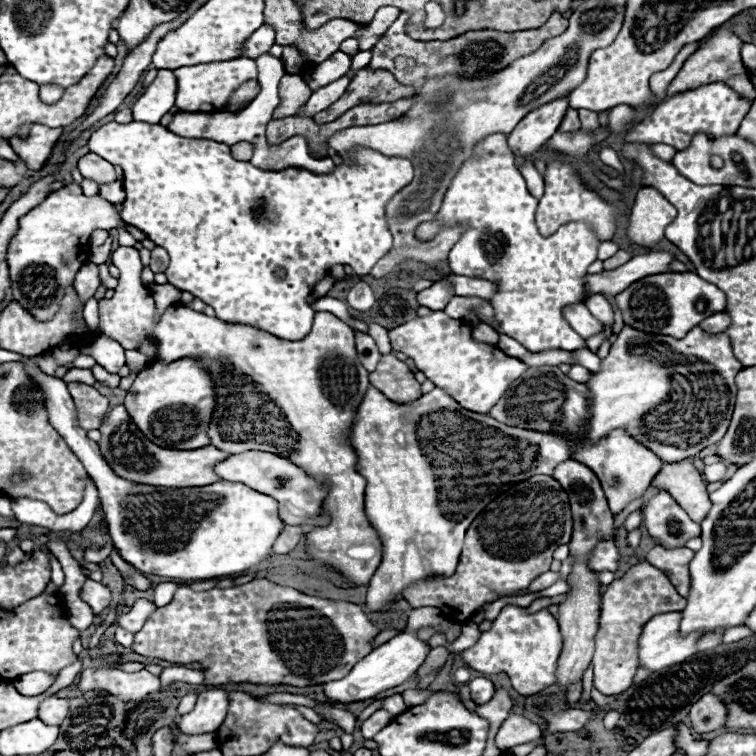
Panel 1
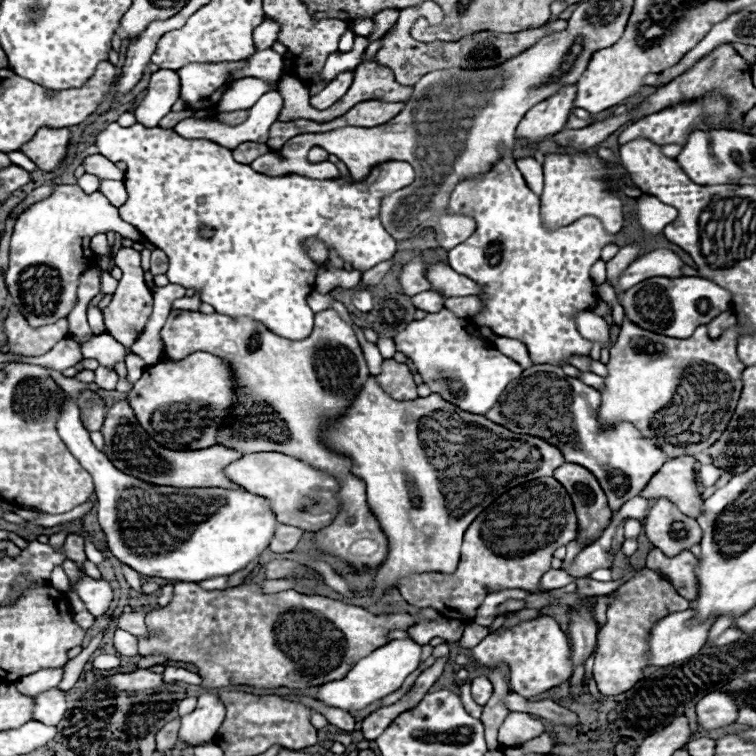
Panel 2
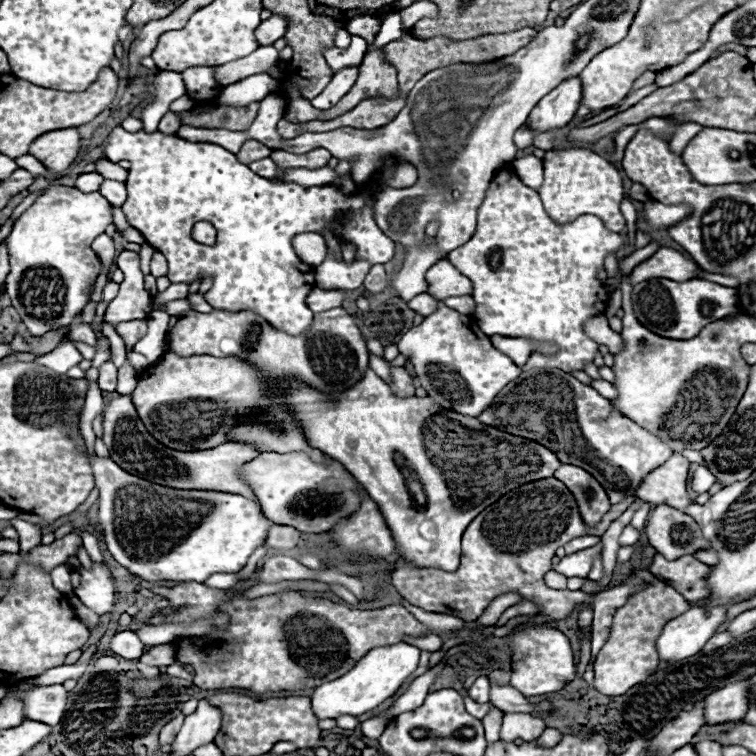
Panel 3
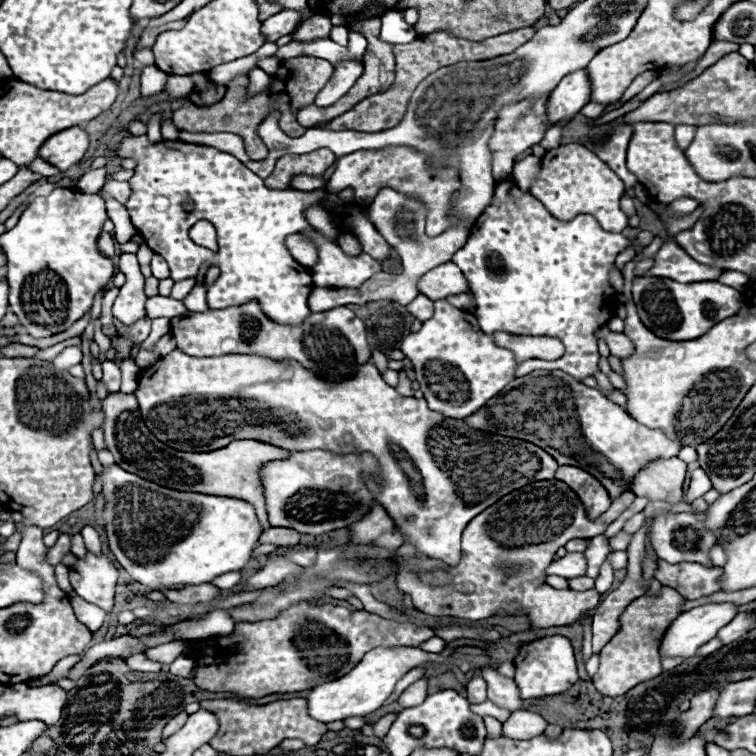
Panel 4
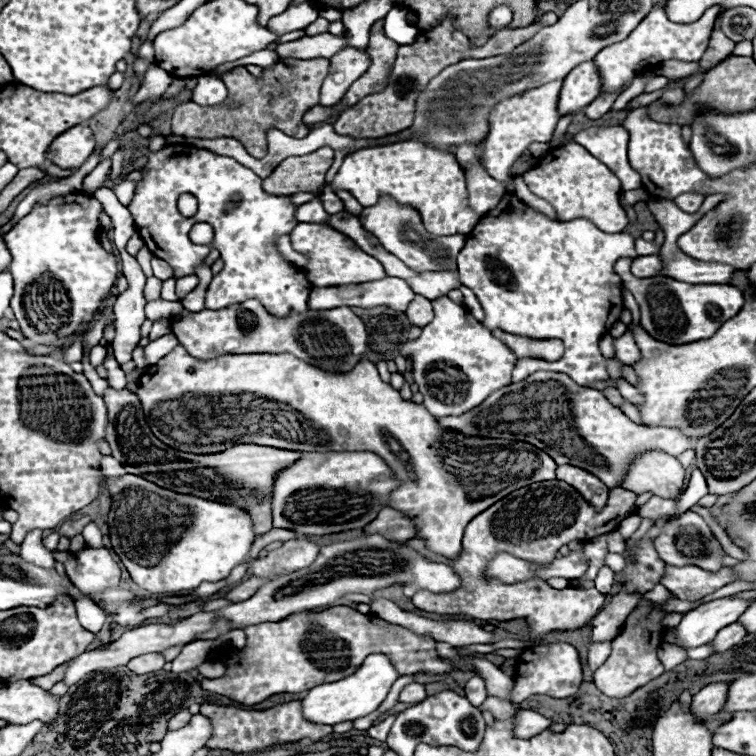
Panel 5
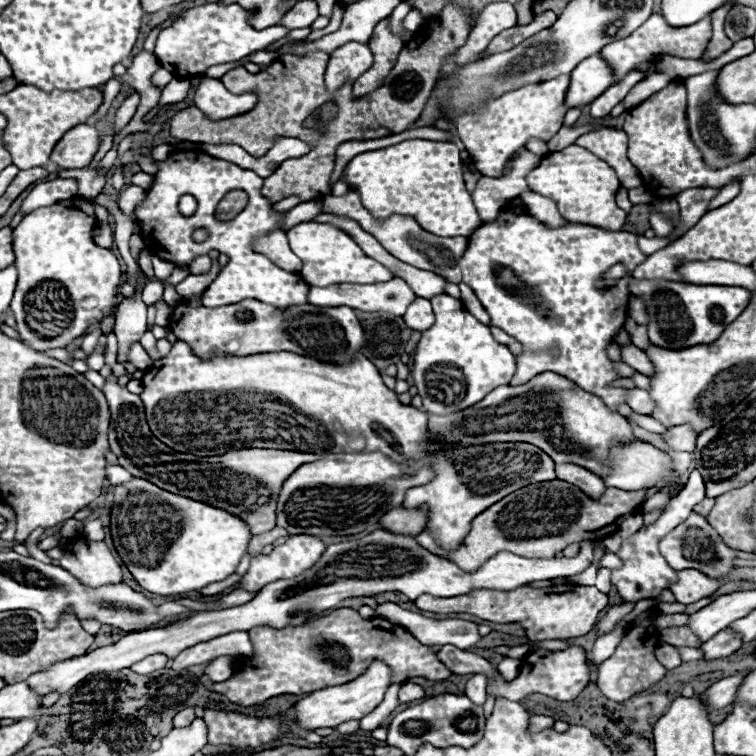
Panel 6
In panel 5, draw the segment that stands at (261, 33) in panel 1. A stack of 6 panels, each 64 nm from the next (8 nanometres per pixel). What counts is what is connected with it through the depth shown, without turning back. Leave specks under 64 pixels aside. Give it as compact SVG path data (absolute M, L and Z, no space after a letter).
M298 4L298 6L290 6L286 12L270 18L268 22L268 30L274 32L276 36L284 36L286 32L294 32L294 30L302 30L308 24L312 24L318 18L318 10L310 4Z

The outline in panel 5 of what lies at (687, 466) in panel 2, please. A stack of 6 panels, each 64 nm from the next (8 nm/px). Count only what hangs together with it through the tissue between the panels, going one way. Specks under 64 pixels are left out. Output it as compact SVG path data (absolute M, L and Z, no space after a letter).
M646 452L638 456L638 460L634 460L634 464L630 466L630 472L626 480L622 482L622 488L636 492L636 494L650 492L652 496L676 500L682 492L682 484L684 484L684 468L674 456L666 456L664 452Z

